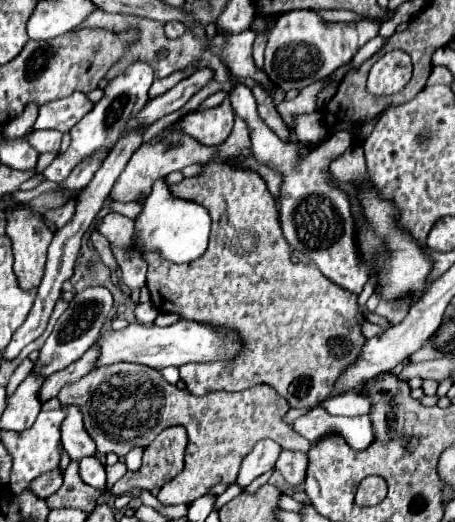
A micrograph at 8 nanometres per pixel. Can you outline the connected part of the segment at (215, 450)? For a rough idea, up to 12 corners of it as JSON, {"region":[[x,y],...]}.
{"region":[[119,362],[63,386],[99,454],[183,426],[185,468],[159,490],[191,504],[233,484],[259,440],[305,454],[267,384],[195,398]]}

